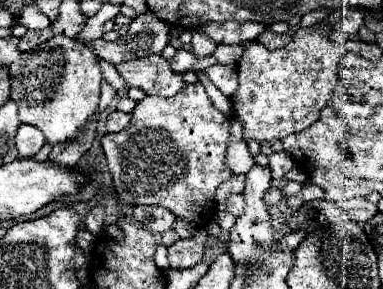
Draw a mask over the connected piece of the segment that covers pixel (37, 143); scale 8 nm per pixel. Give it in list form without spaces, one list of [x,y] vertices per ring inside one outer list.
[[[22,124],[16,134],[16,148],[20,156],[34,156],[46,144],[44,134],[30,124]]]

